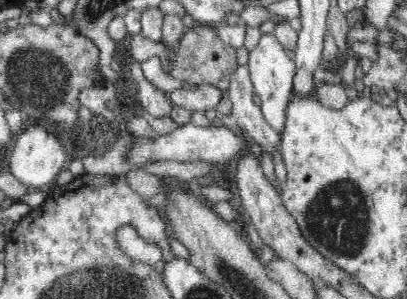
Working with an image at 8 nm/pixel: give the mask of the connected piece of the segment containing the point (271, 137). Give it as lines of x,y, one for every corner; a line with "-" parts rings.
238,65
232,74
227,94
231,100
232,114
220,120
216,117
212,127
232,129
238,136
243,129
262,147
262,151
273,157
281,145
281,134
272,128
255,107
255,90
249,73
249,66

